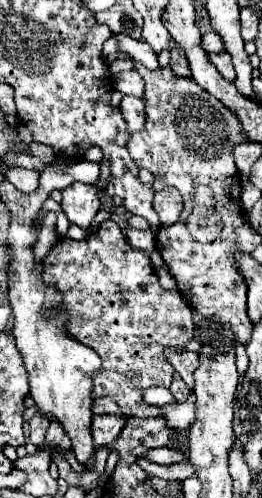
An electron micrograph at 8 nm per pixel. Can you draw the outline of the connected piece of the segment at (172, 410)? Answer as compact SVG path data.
M194 392L184 402L174 402L168 406L162 406L162 416L166 418L166 424L182 430L188 428L196 420L196 396Z

